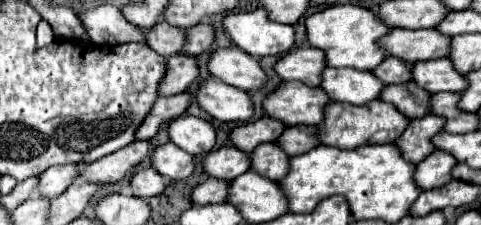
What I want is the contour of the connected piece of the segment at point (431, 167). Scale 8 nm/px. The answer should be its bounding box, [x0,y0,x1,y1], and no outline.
[415,152,457,190]

